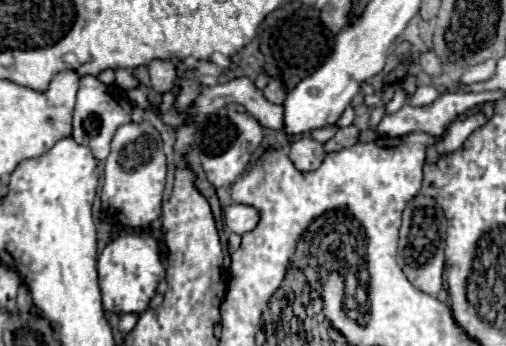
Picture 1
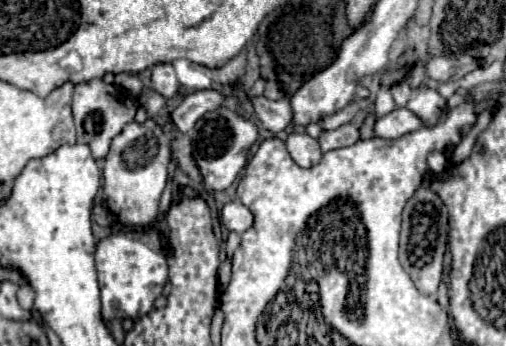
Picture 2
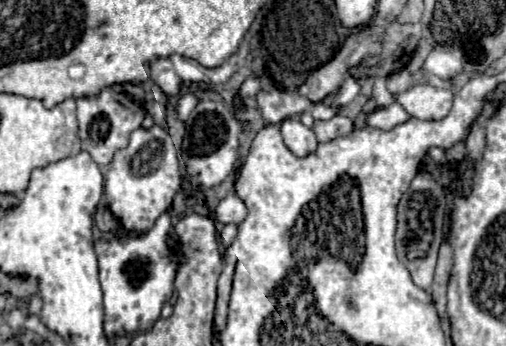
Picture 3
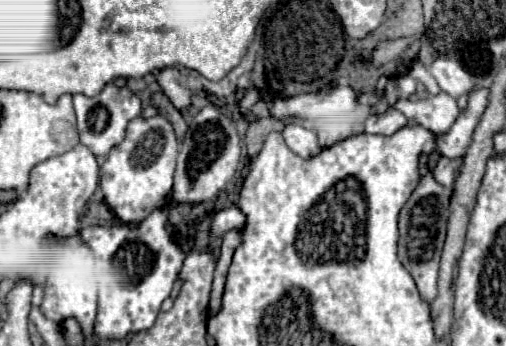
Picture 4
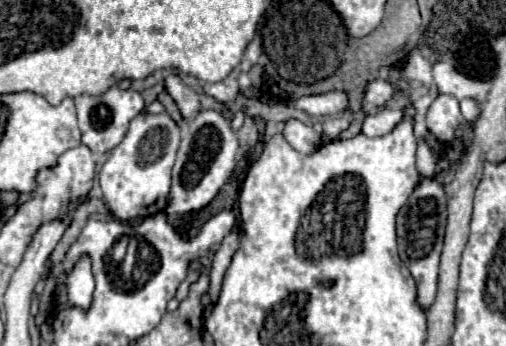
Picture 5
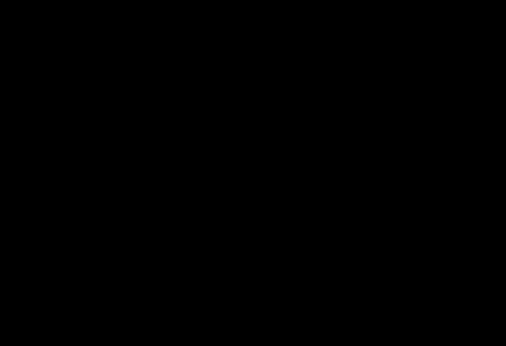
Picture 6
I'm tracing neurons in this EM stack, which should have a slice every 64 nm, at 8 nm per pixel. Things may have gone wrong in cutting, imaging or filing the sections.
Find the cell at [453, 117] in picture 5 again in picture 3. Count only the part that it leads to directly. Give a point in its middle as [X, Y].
[425, 103]

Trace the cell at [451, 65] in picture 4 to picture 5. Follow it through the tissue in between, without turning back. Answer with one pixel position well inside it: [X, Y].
[450, 81]

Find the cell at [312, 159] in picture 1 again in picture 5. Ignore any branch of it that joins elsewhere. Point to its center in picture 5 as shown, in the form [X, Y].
[301, 138]

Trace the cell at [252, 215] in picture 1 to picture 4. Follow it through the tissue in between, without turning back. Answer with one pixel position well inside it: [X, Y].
[231, 219]

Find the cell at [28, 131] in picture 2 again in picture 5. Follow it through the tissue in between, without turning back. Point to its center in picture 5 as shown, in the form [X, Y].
[16, 133]

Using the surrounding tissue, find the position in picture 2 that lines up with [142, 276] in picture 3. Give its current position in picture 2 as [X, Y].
[139, 269]

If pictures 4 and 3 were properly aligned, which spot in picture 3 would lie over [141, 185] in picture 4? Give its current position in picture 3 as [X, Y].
[144, 192]

